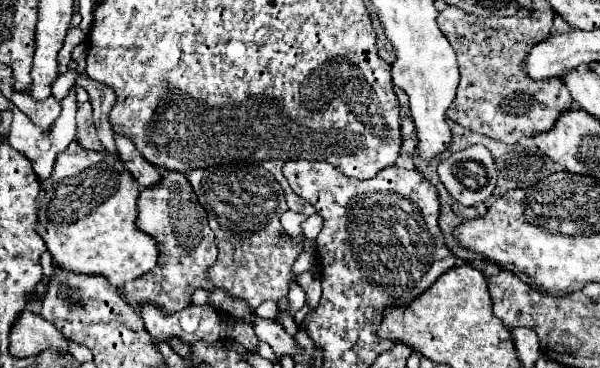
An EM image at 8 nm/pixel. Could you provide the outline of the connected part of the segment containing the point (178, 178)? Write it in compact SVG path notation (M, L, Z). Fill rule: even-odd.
M164 172L158 186L140 192L136 228L156 240L160 256L156 268L124 284L124 288L120 290L124 300L128 300L128 304L136 308L138 314L140 306L146 302L156 304L164 314L172 314L190 304L190 296L194 294L194 290L214 290L214 284L208 280L208 268L216 262L218 250L206 220L206 212L196 200L198 198L192 186L182 172Z

